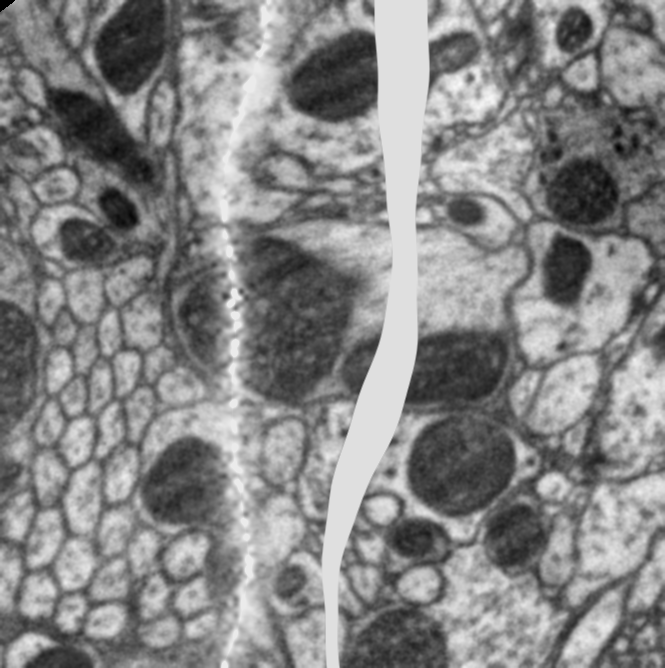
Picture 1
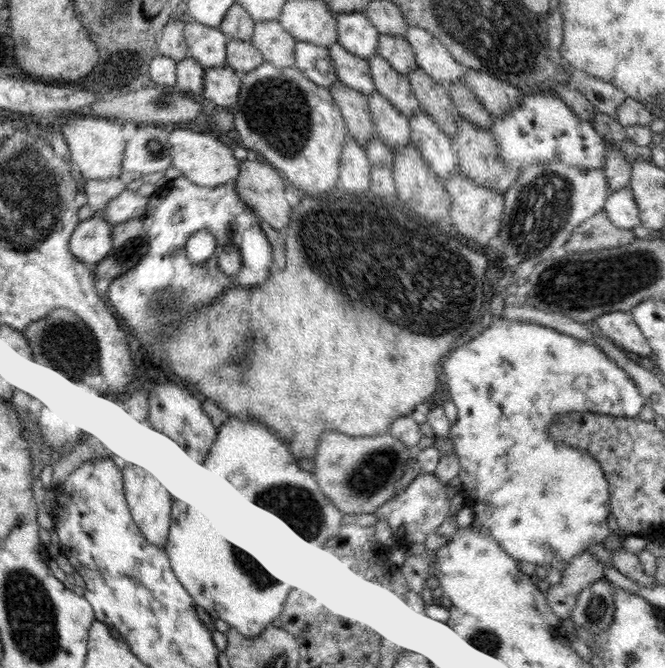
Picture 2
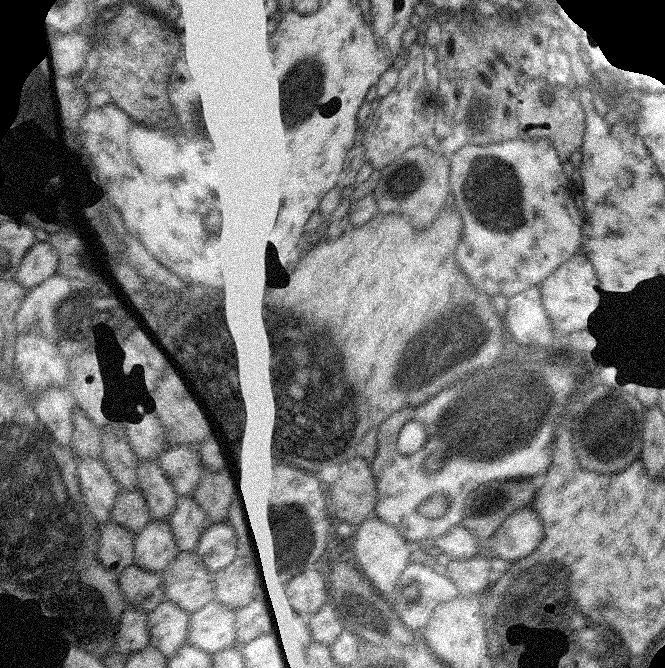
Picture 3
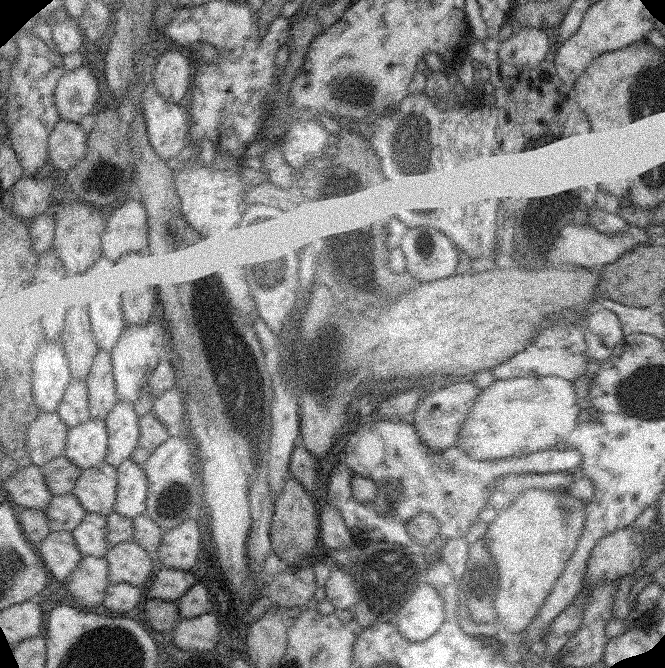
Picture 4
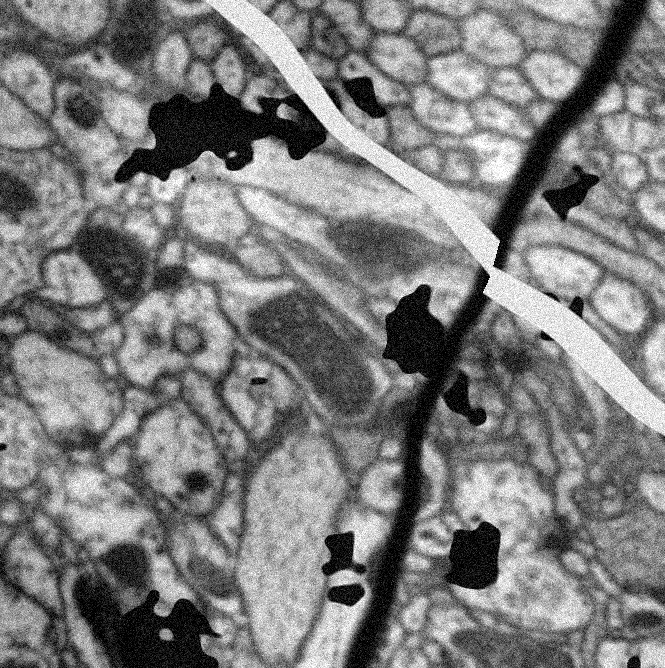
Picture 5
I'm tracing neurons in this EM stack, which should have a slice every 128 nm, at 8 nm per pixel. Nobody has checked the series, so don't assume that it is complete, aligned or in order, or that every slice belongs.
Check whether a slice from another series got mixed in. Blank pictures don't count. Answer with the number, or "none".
none

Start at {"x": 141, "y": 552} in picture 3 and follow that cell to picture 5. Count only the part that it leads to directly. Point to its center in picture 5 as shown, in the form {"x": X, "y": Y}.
{"x": 459, "y": 77}

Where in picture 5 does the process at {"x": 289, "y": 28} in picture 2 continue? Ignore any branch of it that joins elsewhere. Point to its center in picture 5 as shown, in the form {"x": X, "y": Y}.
{"x": 392, "y": 54}

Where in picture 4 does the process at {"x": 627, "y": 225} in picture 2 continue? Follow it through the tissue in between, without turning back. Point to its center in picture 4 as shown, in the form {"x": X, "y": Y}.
{"x": 69, "y": 143}

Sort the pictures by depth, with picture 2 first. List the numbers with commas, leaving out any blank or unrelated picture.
2, 3, 1, 4, 5

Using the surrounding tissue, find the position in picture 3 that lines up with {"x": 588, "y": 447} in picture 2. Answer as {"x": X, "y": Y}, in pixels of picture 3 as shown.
{"x": 174, "y": 113}

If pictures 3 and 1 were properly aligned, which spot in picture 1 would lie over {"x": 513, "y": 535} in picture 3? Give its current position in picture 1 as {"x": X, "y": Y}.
{"x": 418, "y": 578}

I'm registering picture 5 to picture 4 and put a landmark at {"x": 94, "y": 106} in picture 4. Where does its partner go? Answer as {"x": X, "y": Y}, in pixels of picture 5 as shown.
{"x": 633, "y": 215}

